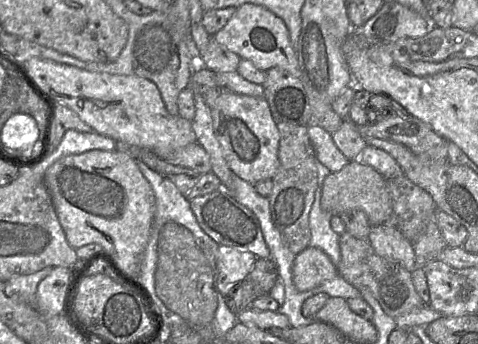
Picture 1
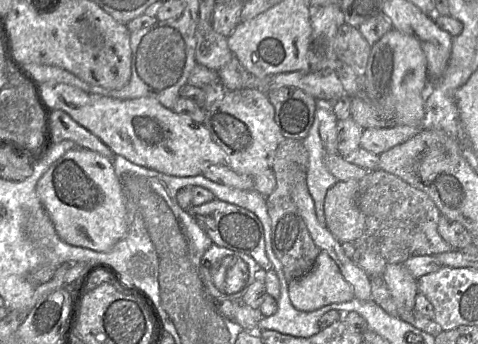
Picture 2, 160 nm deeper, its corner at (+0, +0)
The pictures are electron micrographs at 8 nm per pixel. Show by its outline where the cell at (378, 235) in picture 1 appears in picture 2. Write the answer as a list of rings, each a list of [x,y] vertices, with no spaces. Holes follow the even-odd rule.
[[[388,263],[382,277],[398,307],[414,310],[418,279],[401,263]]]

